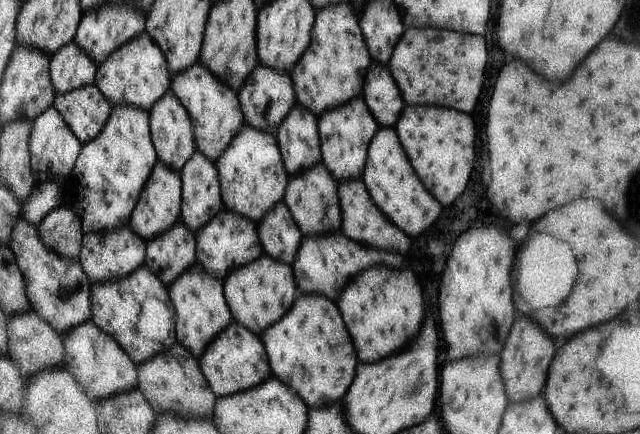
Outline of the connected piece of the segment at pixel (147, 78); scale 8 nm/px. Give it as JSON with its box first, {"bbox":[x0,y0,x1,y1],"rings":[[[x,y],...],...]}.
{"bbox":[95,33,172,111],"rings":[[[140,33],[105,57],[98,64],[95,84],[112,104],[137,105],[150,111],[152,106],[170,90],[172,76],[168,71],[168,60],[160,46],[148,35]]]}

